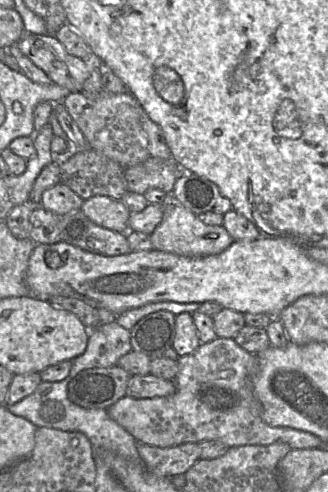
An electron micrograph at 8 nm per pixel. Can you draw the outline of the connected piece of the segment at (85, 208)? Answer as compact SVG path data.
M109 196L85 199L80 210L96 225L119 233L127 233L130 211L125 204Z

